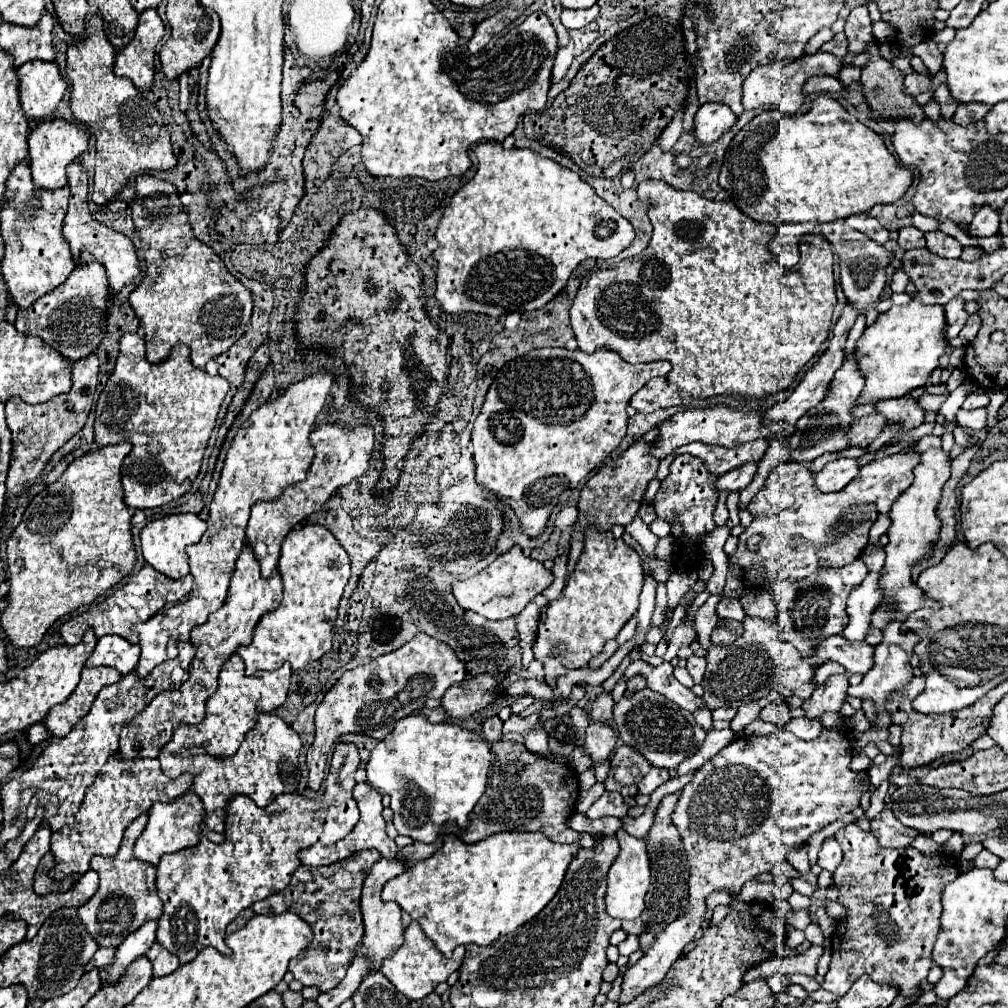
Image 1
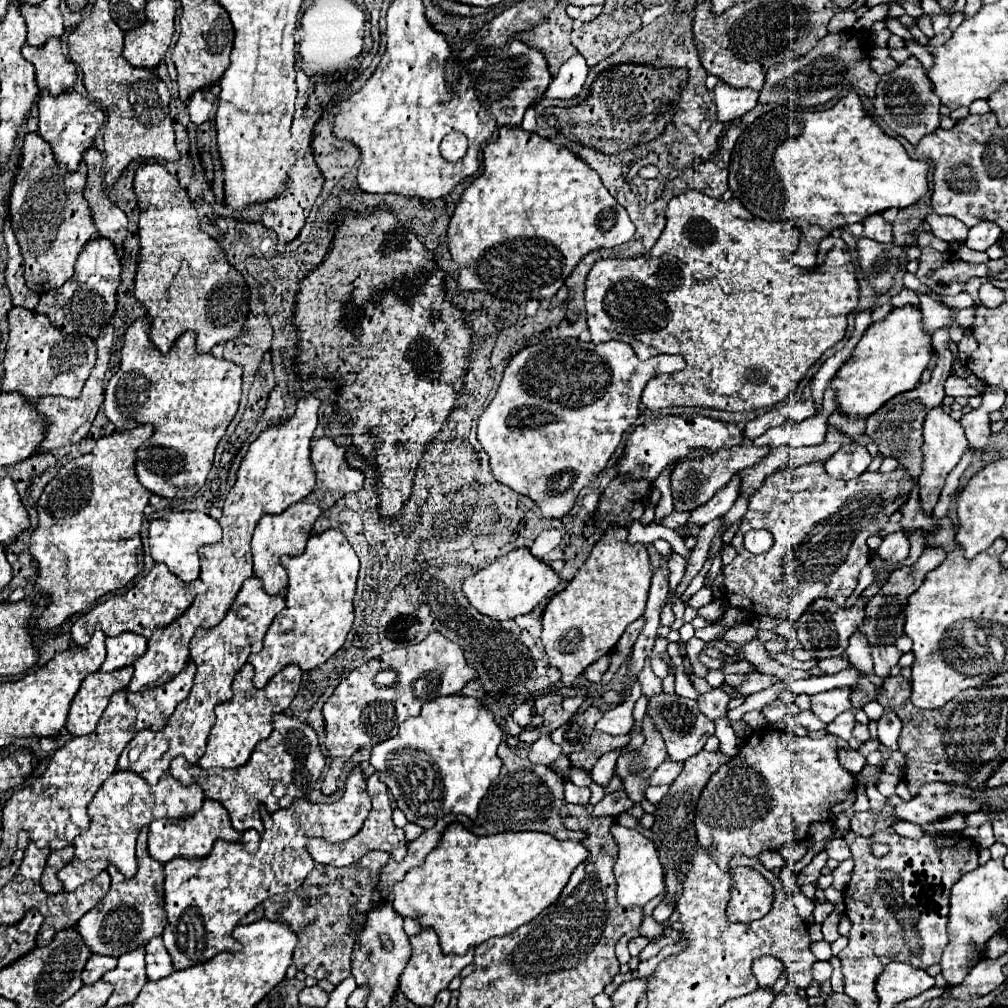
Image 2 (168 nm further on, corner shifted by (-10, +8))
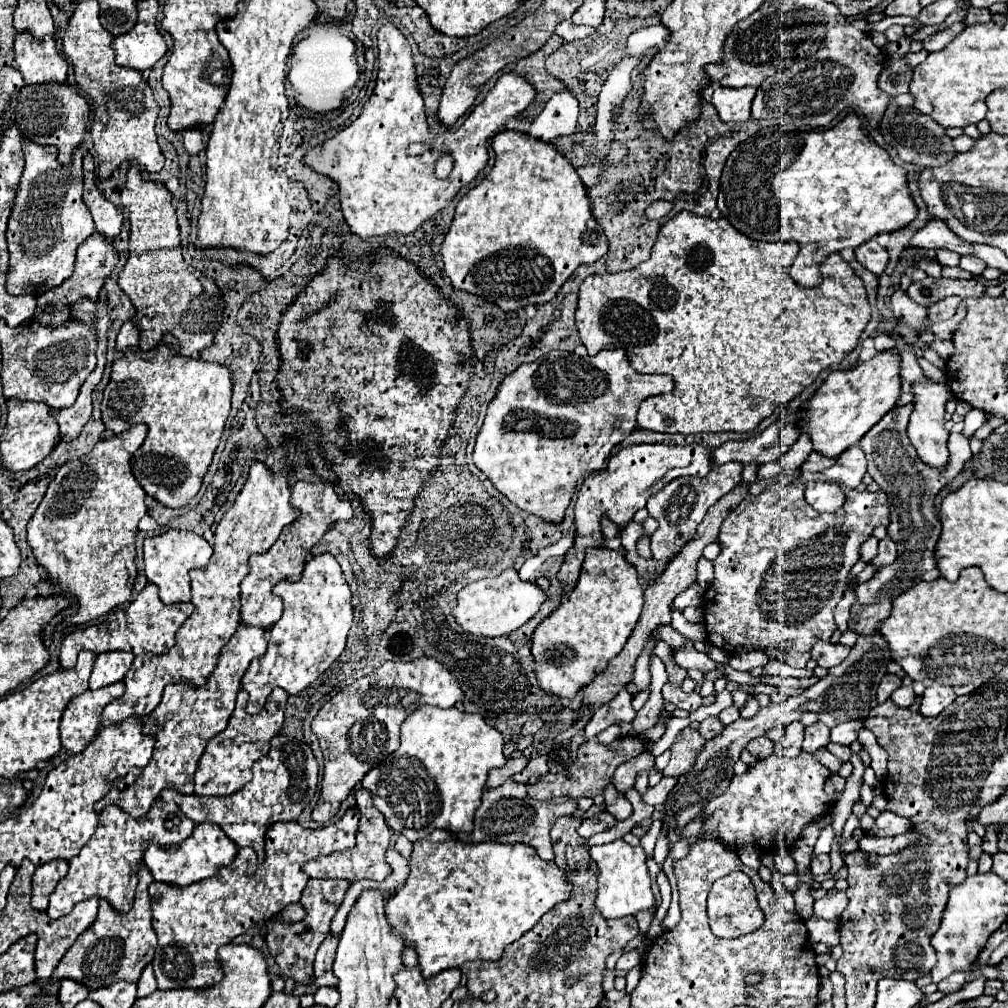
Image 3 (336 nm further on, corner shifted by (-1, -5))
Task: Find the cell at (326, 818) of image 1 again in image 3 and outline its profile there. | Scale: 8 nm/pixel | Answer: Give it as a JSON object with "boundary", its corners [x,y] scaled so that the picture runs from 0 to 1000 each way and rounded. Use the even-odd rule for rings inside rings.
{"boundary":[[[345,803],[337,814],[321,822],[302,822],[294,814],[272,816],[264,824],[264,854],[260,858],[256,858],[252,842],[243,840],[236,843],[234,852],[224,862],[218,862],[214,870],[196,874],[196,878],[187,878],[185,882],[173,882],[171,878],[161,878],[153,874],[147,880],[147,886],[151,890],[151,920],[157,928],[157,939],[155,939],[155,947],[151,953],[157,981],[163,981],[163,983],[165,981],[206,981],[208,977],[214,977],[220,971],[220,961],[214,953],[216,939],[228,936],[234,928],[244,926],[250,918],[258,918],[266,914],[276,904],[280,904],[284,898],[296,896],[308,872],[304,870],[304,866],[300,866],[300,858],[315,848],[349,842],[351,828],[355,824],[355,813],[357,813],[355,805]]]}

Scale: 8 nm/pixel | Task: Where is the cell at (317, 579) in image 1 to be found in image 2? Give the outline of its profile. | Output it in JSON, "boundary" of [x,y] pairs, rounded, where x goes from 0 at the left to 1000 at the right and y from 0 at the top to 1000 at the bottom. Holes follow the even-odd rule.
{"boundary":[[[328,524],[311,530],[305,536],[301,550],[281,552],[279,560],[287,569],[285,601],[278,608],[279,617],[273,615],[267,621],[259,647],[247,651],[247,657],[253,663],[253,683],[261,683],[261,679],[285,659],[295,659],[299,665],[314,663],[340,641],[342,631],[350,621],[350,589],[356,554],[336,526]]]}

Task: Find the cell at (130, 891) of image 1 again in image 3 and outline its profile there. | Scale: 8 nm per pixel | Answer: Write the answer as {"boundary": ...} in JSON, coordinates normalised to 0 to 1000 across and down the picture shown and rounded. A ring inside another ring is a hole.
{"boundary":[[[139,858],[137,862],[137,880],[135,880],[135,892],[133,900],[125,906],[113,906],[105,894],[99,894],[99,904],[89,922],[77,930],[77,934],[65,943],[58,959],[54,961],[50,973],[56,975],[58,971],[71,971],[75,975],[85,977],[87,981],[99,981],[117,973],[135,975],[141,967],[141,961],[151,955],[153,941],[155,941],[155,926],[151,922],[151,904],[149,904],[149,888],[147,878],[153,872],[149,870],[149,864],[145,858]]]}

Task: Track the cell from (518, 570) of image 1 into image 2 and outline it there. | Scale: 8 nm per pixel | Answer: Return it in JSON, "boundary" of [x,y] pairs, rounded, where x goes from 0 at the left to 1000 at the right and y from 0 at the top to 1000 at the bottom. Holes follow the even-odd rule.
{"boundary":[[[513,544],[473,569],[463,571],[459,577],[459,587],[465,597],[481,611],[489,615],[505,615],[515,609],[525,609],[547,585],[553,583],[555,577],[555,569],[545,560],[531,554],[525,544]]]}

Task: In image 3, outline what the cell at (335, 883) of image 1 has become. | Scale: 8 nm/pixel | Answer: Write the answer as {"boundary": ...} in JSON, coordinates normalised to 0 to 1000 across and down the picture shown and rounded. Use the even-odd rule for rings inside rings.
{"boundary":[[[308,872],[298,892],[298,896],[304,902],[302,914],[296,914],[286,920],[286,918],[280,918],[280,914],[276,912],[268,912],[268,916],[264,918],[264,943],[274,951],[276,959],[280,961],[280,969],[290,969],[292,973],[308,973],[313,943],[317,936],[325,930],[329,910],[333,908],[345,880],[347,880],[345,874]]]}

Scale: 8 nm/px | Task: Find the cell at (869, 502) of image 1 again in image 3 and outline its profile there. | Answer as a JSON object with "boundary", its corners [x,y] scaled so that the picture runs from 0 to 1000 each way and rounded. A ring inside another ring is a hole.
{"boundary":[[[796,471],[782,481],[764,481],[754,491],[742,491],[724,511],[718,515],[712,531],[714,551],[706,557],[708,576],[700,584],[698,620],[702,636],[720,648],[756,646],[762,654],[768,654],[776,638],[794,638],[794,648],[804,648],[812,636],[823,636],[829,626],[827,602],[835,594],[839,574],[847,559],[853,555],[853,541],[865,531],[867,523],[883,519],[881,497],[875,487],[849,487],[837,485],[839,499],[829,509],[812,509],[798,495],[800,477],[810,471]]]}

